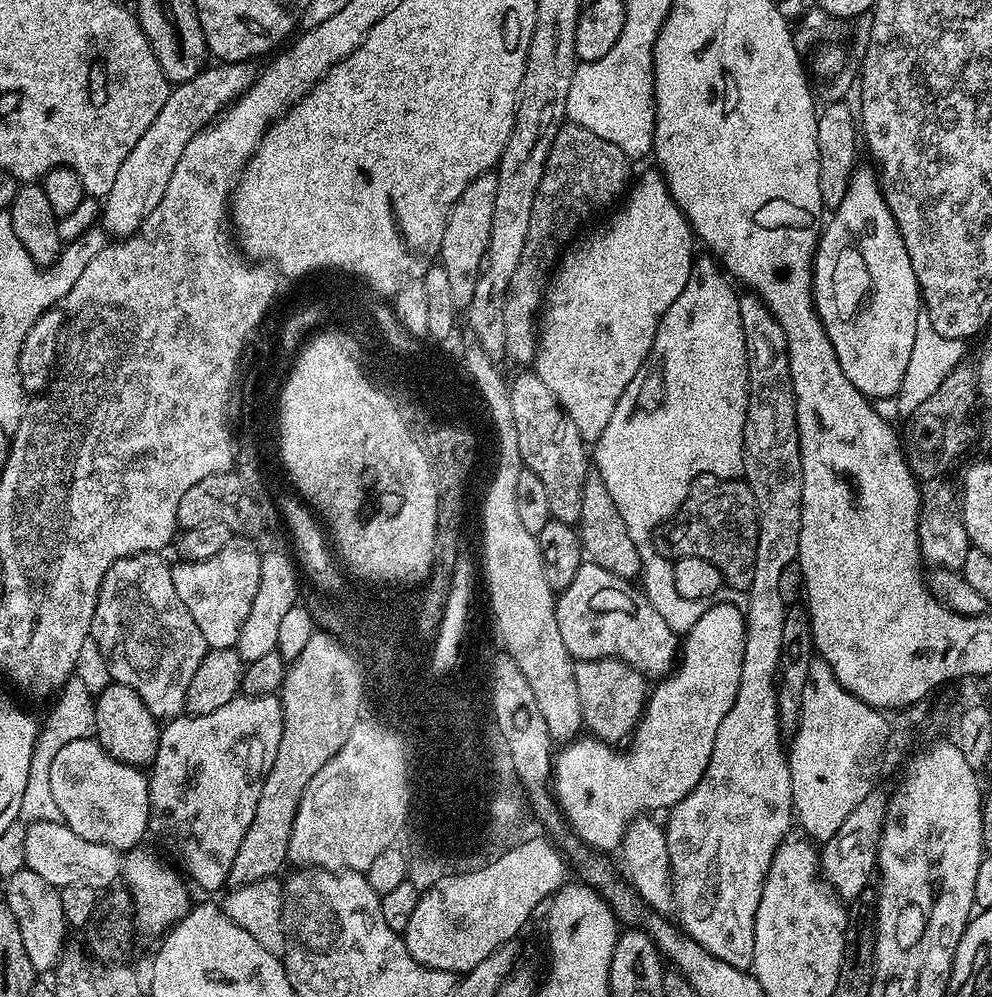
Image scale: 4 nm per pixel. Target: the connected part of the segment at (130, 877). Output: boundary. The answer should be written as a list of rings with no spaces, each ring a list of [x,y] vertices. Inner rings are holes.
[[[144,846],[131,849],[124,856],[122,880],[132,895],[135,927],[139,931],[141,928],[148,936],[159,937],[185,916],[190,907],[190,899],[185,877],[159,851],[156,852],[147,852]]]

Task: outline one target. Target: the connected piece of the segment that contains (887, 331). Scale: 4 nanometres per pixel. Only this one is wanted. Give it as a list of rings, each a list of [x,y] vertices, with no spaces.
[[[860,166],[852,173],[850,186],[846,186],[846,198],[842,198],[840,205],[827,217],[823,225],[820,241],[816,243],[816,258],[812,262],[812,301],[818,318],[826,330],[826,338],[830,338],[830,346],[834,346],[834,354],[838,358],[838,366],[842,366],[842,374],[846,374],[846,378],[850,378],[850,382],[854,382],[854,386],[858,386],[860,393],[869,400],[879,402],[887,396],[888,399],[895,397],[898,386],[902,386],[902,377],[906,375],[906,366],[910,363],[910,354],[914,350],[914,334],[918,330],[918,318],[922,314],[922,289],[914,274],[914,266],[910,266],[910,254],[902,242],[894,214],[890,214],[884,201],[877,173],[869,168]]]

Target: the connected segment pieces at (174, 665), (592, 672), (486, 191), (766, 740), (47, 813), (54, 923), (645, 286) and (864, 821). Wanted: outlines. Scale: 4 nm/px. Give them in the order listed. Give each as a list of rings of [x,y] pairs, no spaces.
[[[139,552],[123,556],[106,570],[90,637],[108,661],[111,679],[130,686],[157,721],[167,722],[185,711],[186,690],[210,649],[198,622],[190,618],[190,610],[182,606],[182,598],[174,590],[172,564],[162,557],[160,552]]]
[[[582,660],[574,667],[574,682],[582,702],[583,727],[605,744],[616,746],[619,740],[627,741],[648,702],[650,684],[645,676],[621,660]]]
[[[495,171],[484,172],[474,178],[474,182],[466,186],[466,190],[462,190],[458,202],[454,202],[448,215],[438,262],[446,270],[446,278],[450,281],[450,291],[457,310],[467,309],[468,303],[474,298],[474,286],[478,286],[480,270],[488,254],[490,226],[494,222],[494,194],[498,194]]]
[[[744,294],[740,296],[738,314],[742,318],[742,334],[746,342],[746,366],[748,367],[748,409],[744,417],[744,471],[743,479],[748,481],[750,490],[754,494],[756,503],[756,517],[758,518],[758,546],[756,547],[756,557],[754,558],[754,574],[750,586],[746,589],[748,605],[743,605],[744,613],[744,661],[742,662],[742,674],[738,682],[738,694],[734,698],[734,706],[726,710],[722,722],[718,726],[718,734],[714,734],[714,750],[710,754],[710,762],[704,771],[704,777],[667,813],[666,827],[666,846],[670,854],[670,870],[672,871],[672,898],[675,911],[680,911],[679,923],[683,931],[691,936],[698,946],[705,948],[714,958],[726,962],[735,968],[751,969],[752,959],[754,958],[754,922],[756,921],[756,911],[758,902],[762,898],[762,886],[766,874],[770,870],[770,862],[774,854],[785,840],[789,839],[788,832],[794,828],[794,809],[792,807],[792,783],[790,782],[790,770],[788,769],[788,758],[786,748],[780,745],[782,729],[780,726],[780,715],[776,705],[776,685],[778,683],[778,665],[782,654],[782,626],[786,623],[788,608],[782,602],[782,593],[778,590],[778,578],[782,578],[782,570],[790,566],[798,557],[798,534],[802,530],[802,462],[800,461],[800,435],[798,434],[798,422],[796,421],[796,395],[794,386],[790,378],[790,362],[788,361],[788,339],[782,330],[782,326],[770,314],[770,310],[760,301],[755,294]]]
[[[69,678],[52,702],[52,709],[48,717],[42,720],[40,732],[36,735],[34,754],[30,754],[30,774],[26,777],[26,791],[22,794],[20,811],[20,820],[24,822],[60,820],[60,811],[50,790],[50,765],[62,751],[62,746],[67,746],[69,742],[93,739],[96,734],[96,696],[92,695],[85,682]]]
[[[27,866],[19,868],[13,876],[7,877],[4,883],[3,903],[14,910],[14,918],[22,934],[22,943],[26,945],[26,954],[30,954],[30,962],[38,974],[51,973],[65,951],[64,928],[66,921],[62,914],[62,898],[60,889],[50,886],[46,878],[34,874]]]
[[[651,171],[646,173],[637,184],[635,181],[631,185],[630,191],[623,197],[622,203],[611,213],[613,216],[597,232],[590,233],[577,248],[569,247],[563,253],[562,263],[551,273],[546,285],[542,311],[538,317],[540,333],[536,342],[535,374],[538,378],[542,378],[542,382],[546,382],[550,394],[554,394],[554,398],[560,403],[560,407],[570,418],[570,422],[574,422],[574,426],[578,426],[578,434],[586,442],[594,442],[600,437],[602,430],[606,430],[606,425],[610,422],[610,414],[614,414],[614,406],[618,404],[618,398],[622,398],[622,390],[626,390],[626,386],[630,386],[630,378],[634,378],[634,374],[638,374],[642,362],[650,354],[650,346],[654,342],[654,334],[658,330],[658,322],[662,318],[662,314],[666,314],[670,302],[674,302],[674,298],[678,298],[678,294],[682,294],[682,286],[686,286],[686,278],[690,278],[694,259],[692,227],[688,225],[687,218],[674,202],[663,176],[659,171]]]
[[[869,790],[866,798],[850,810],[846,822],[838,826],[838,830],[819,849],[820,871],[824,883],[840,897],[841,901],[851,902],[873,883],[874,873],[878,868],[878,853],[880,850],[880,835],[884,829],[884,815],[888,812],[890,796],[886,791]]]

